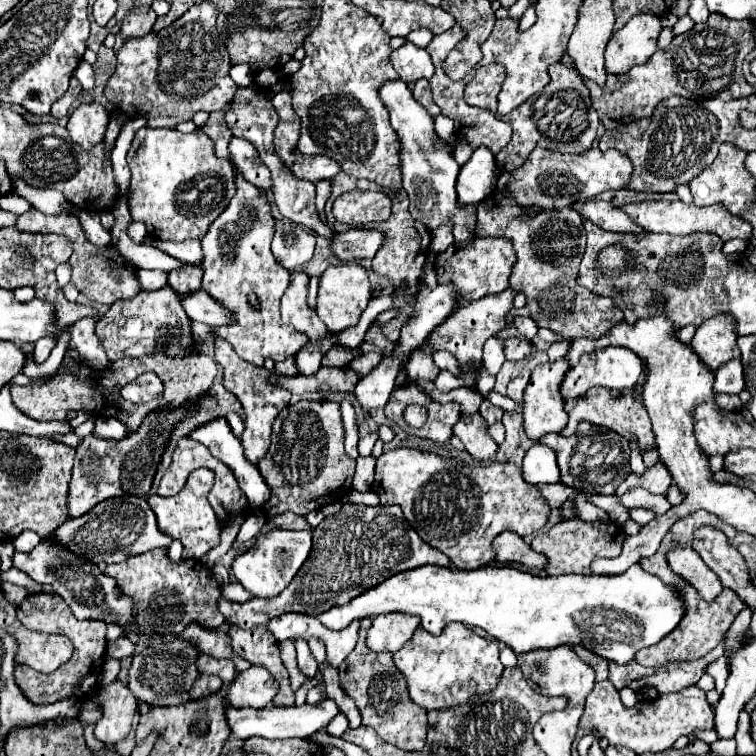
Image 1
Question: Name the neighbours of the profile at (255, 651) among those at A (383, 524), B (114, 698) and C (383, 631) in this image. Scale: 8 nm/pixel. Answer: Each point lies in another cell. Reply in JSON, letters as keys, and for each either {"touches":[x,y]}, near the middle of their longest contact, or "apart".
{"A":{"touches":[249,628]},"B":"apart","C":"apart"}

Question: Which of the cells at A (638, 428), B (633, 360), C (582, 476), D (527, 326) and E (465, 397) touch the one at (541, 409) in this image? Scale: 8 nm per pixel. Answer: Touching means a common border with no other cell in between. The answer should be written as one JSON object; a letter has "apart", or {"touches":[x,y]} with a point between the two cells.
{"A":{"touches":[565,424]},"B":{"touches":[560,385]},"C":{"touches":[548,433]},"D":"apart","E":"apart"}

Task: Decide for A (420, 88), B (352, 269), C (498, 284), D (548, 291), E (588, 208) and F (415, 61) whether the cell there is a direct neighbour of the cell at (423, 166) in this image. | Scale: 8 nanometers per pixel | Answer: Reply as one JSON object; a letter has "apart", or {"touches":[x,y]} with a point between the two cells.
{"A":{"touches":[420,103]},"B":"apart","C":{"touches":[464,241]},"D":{"touches":[475,220]},"E":"apart","F":{"touches":[405,82]}}

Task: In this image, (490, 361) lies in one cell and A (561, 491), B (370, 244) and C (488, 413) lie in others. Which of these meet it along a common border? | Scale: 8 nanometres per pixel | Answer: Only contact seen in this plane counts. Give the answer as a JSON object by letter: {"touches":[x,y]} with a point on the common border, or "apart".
{"A":"apart","B":"apart","C":"apart"}

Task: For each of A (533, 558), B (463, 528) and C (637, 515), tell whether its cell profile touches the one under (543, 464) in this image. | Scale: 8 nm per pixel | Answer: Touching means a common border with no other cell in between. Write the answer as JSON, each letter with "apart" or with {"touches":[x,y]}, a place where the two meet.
{"A":"apart","B":{"touches":[525,480]},"C":"apart"}

